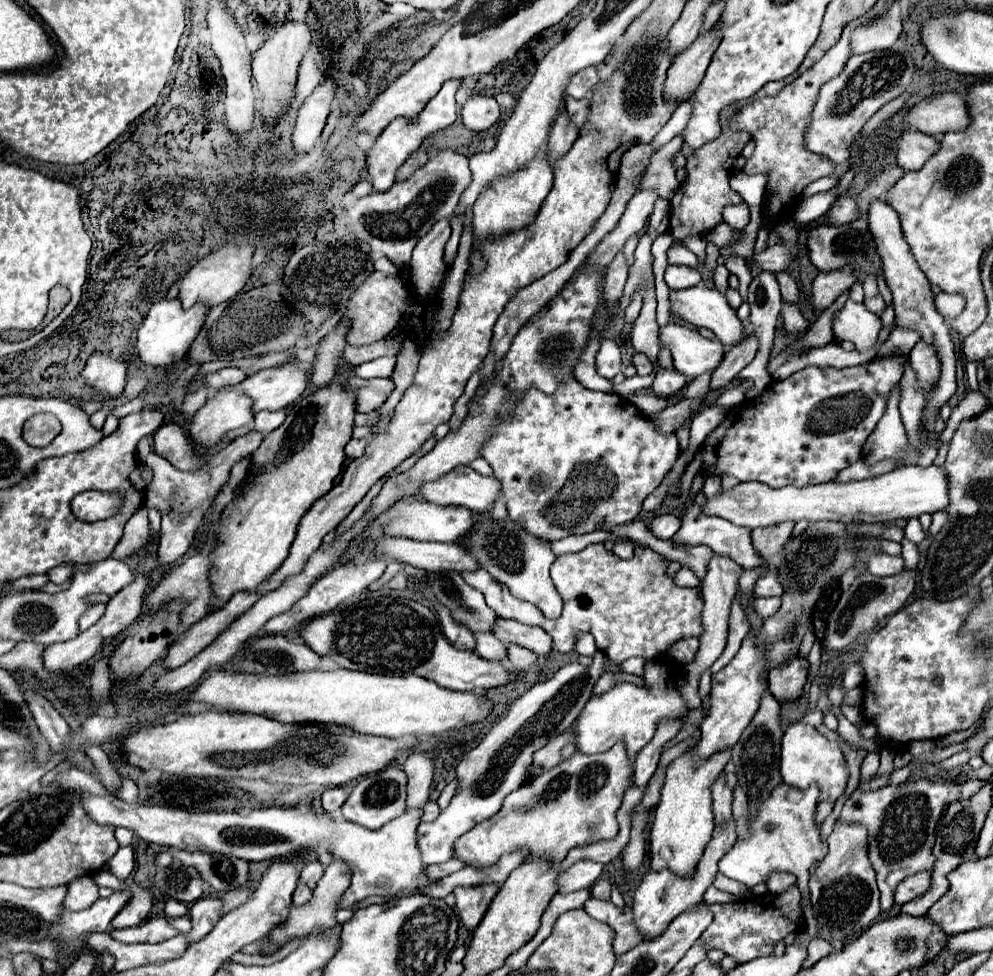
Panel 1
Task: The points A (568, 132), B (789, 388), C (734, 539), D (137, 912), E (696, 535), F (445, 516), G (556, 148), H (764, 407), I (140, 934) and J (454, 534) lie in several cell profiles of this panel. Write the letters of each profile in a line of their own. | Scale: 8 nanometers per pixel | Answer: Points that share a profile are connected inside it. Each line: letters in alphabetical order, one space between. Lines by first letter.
A G
B H
C E
D
F J
I

